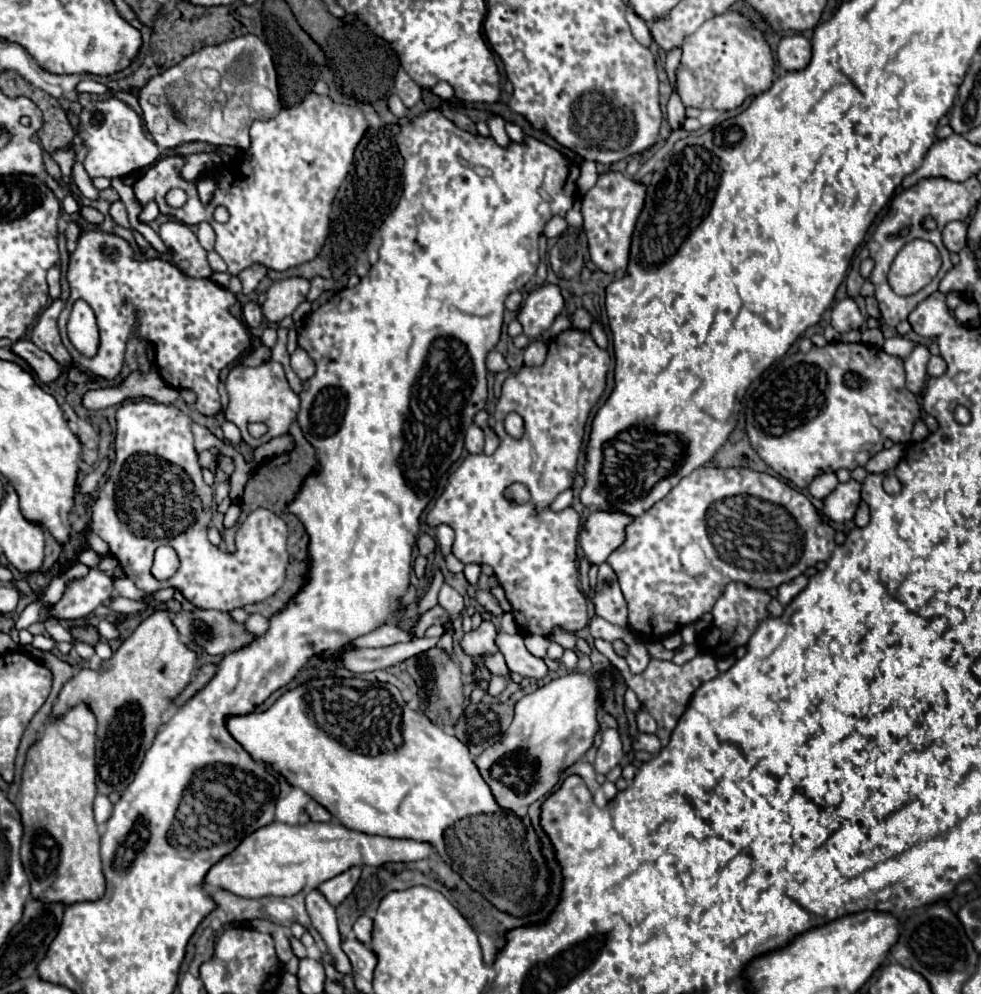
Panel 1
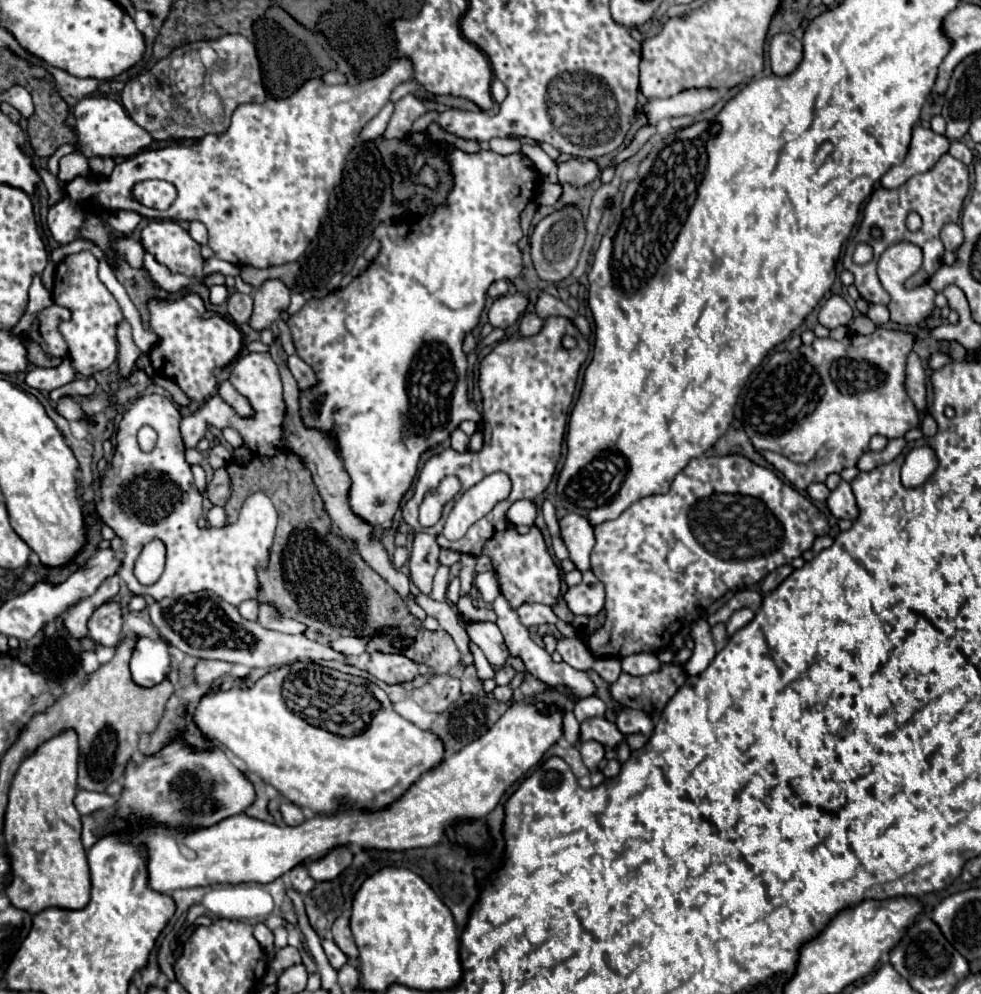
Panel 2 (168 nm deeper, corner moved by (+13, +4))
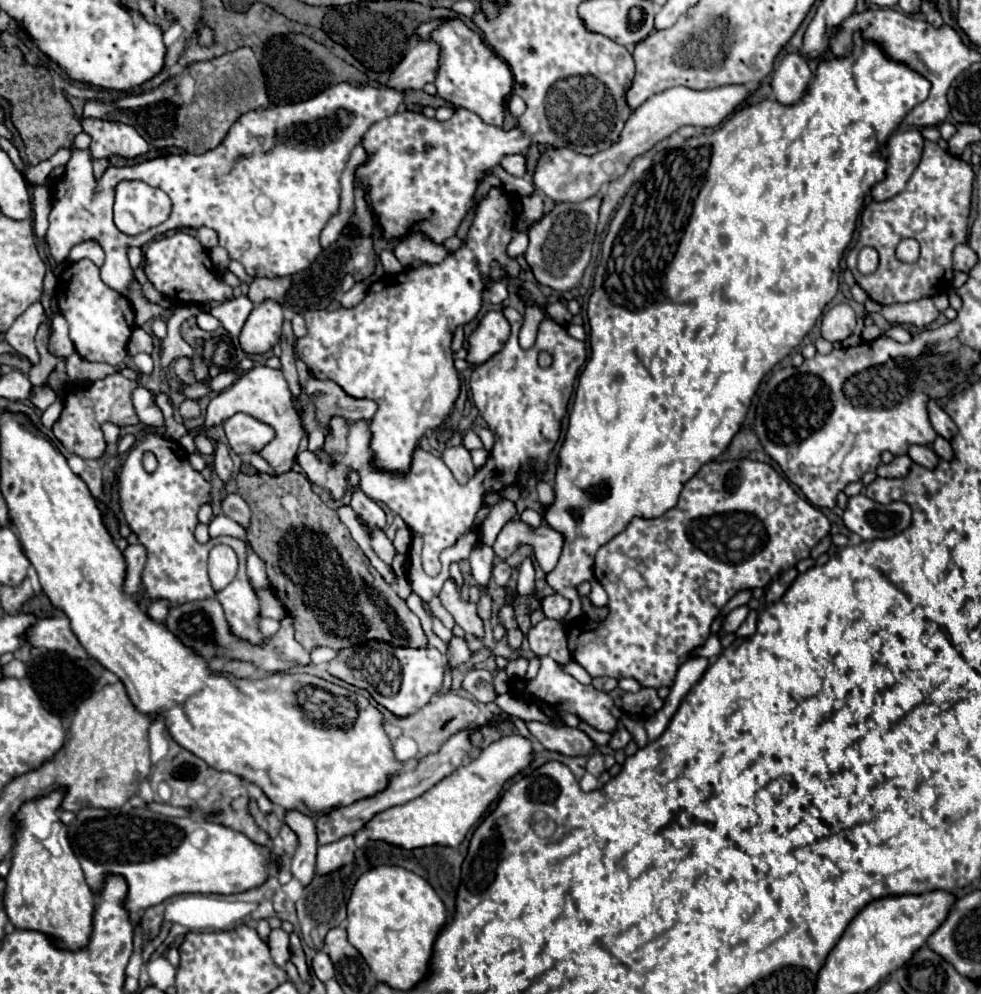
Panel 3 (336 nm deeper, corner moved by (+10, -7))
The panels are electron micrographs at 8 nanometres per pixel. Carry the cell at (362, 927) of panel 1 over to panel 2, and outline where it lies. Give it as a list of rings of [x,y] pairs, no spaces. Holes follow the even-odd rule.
[[[337,917],[333,927],[331,927],[331,931],[333,931],[335,943],[349,957],[349,961],[357,961],[357,947],[355,947],[351,929],[349,929],[349,919],[347,917]]]

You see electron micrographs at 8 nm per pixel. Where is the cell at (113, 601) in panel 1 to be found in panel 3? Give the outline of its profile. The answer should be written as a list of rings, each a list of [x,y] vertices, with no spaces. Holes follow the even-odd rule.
[[[154,600],[148,606],[148,614],[158,622],[164,622],[164,616],[168,616],[168,612],[170,612],[170,604],[166,600]]]

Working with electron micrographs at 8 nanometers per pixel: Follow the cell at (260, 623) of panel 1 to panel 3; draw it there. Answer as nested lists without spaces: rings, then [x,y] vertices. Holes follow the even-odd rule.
[[[256,590],[258,598],[260,598],[260,614],[266,618],[274,618],[274,620],[282,620],[284,616],[284,606],[280,604],[280,600],[274,596],[272,590]]]

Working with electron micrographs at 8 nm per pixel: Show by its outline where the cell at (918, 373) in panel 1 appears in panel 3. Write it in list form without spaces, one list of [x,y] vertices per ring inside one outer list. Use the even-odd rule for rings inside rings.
[[[930,400],[930,404],[928,404],[928,414],[930,414],[930,422],[932,422],[934,430],[938,432],[938,436],[952,440],[952,436],[956,434],[956,424],[934,400]]]

